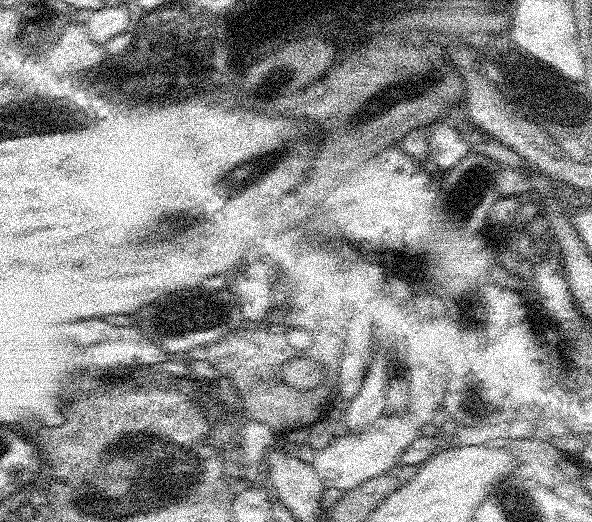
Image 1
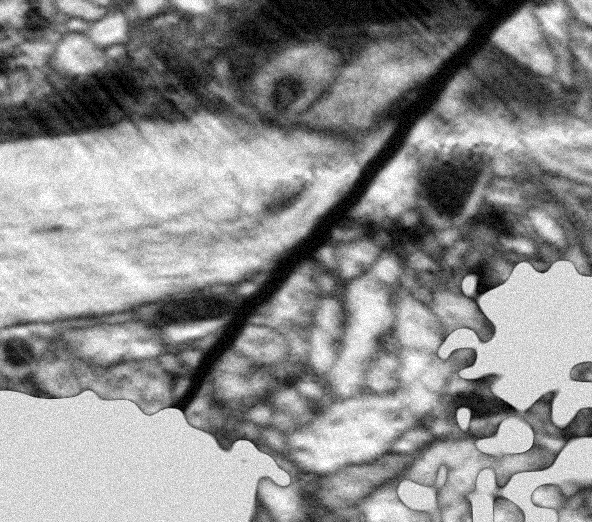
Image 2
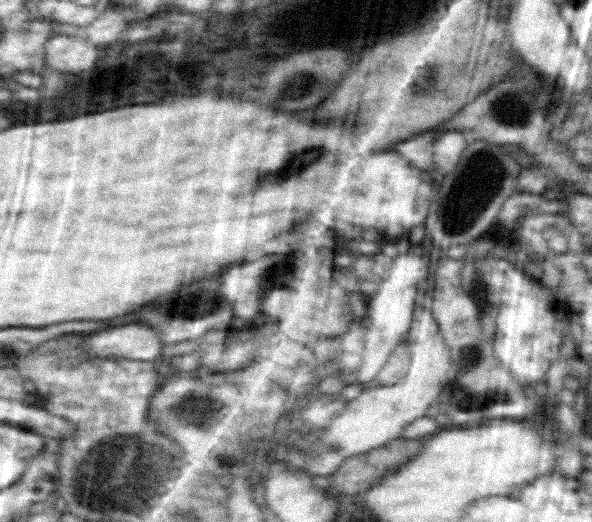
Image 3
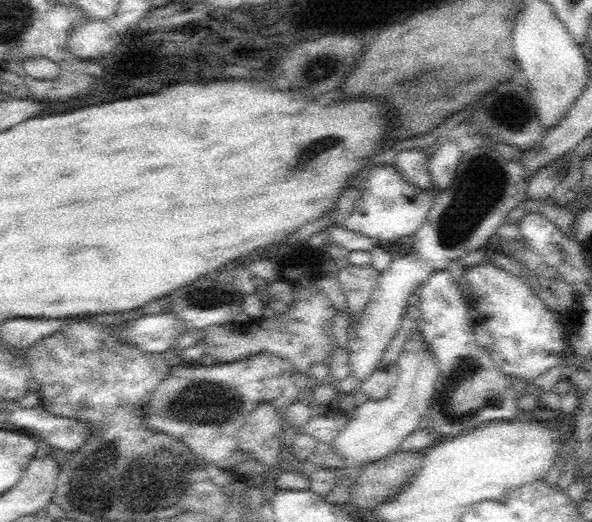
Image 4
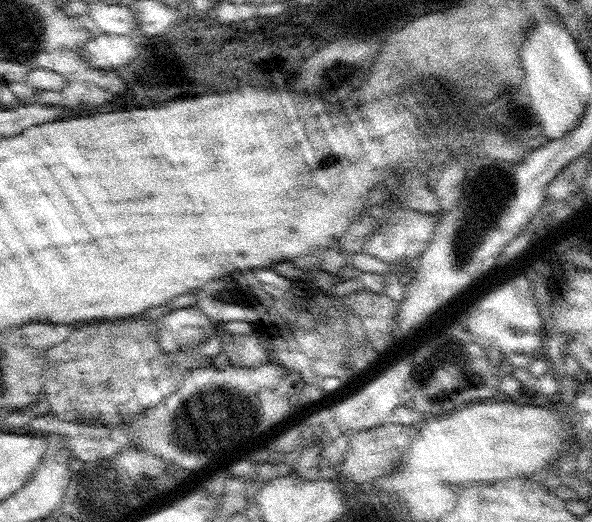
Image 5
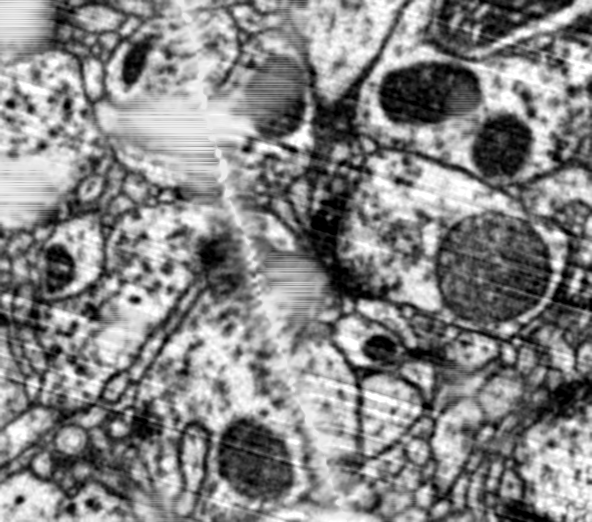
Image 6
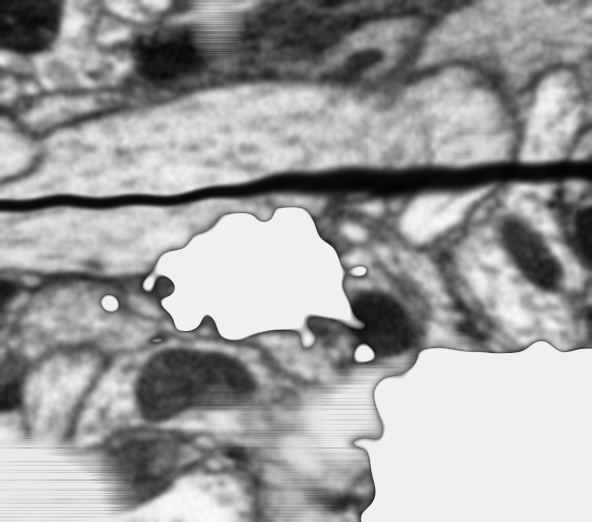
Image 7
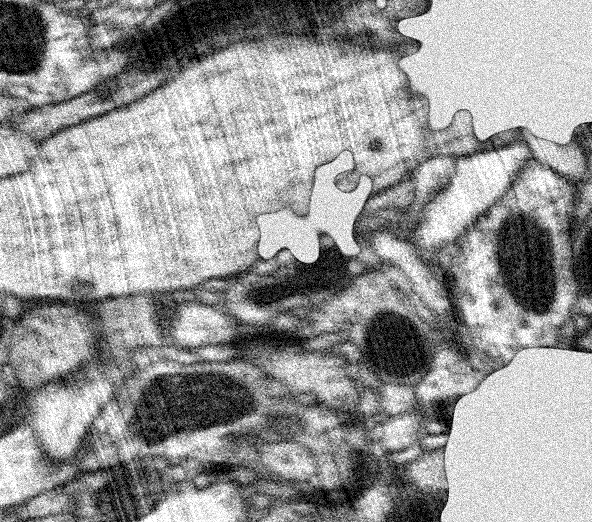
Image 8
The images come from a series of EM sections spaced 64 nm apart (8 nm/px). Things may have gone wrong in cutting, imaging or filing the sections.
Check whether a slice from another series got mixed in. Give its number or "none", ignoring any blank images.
6

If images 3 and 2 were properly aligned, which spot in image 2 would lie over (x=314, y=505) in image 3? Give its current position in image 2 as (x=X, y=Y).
(x=307, y=509)

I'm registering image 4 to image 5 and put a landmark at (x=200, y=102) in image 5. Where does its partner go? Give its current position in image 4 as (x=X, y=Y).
(x=183, y=88)

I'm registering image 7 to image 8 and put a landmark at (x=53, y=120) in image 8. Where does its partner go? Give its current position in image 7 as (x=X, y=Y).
(x=66, y=112)

